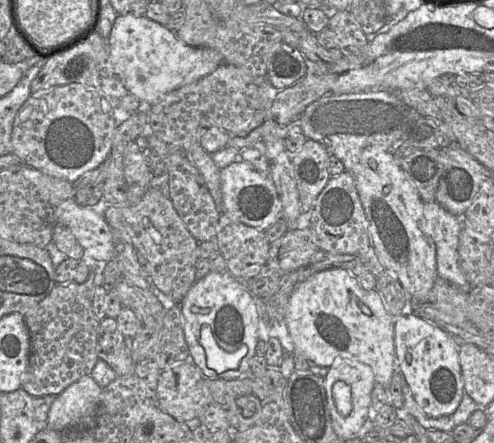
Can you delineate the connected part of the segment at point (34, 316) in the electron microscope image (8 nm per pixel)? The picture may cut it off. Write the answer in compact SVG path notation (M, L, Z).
M91 270L87 280L78 284L57 284L50 294L42 300L31 315L25 316L25 323L31 336L31 351L27 369L22 377L21 389L33 397L46 395L59 395L72 383L81 377L91 375L99 360L97 355L97 342L100 321L93 312L93 296L95 290L94 272Z

